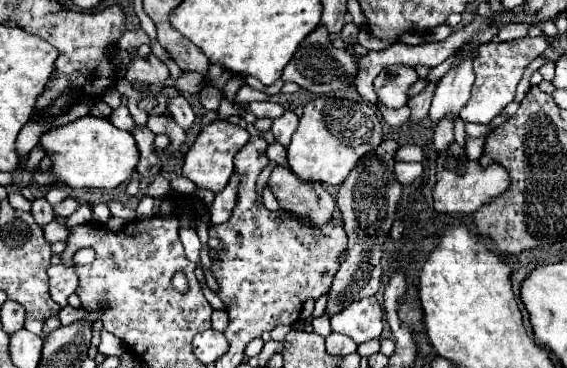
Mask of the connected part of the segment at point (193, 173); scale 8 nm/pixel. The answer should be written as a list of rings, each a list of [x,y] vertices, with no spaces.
[[[227,121],[209,123],[199,133],[199,137],[193,143],[193,147],[187,151],[181,175],[187,177],[189,181],[193,181],[201,189],[209,189],[213,193],[219,193],[227,185],[229,177],[233,175],[233,157],[235,157],[235,153],[241,147],[245,147],[249,139],[251,139],[251,135],[247,133],[247,129],[243,129],[239,125],[231,125]]]

